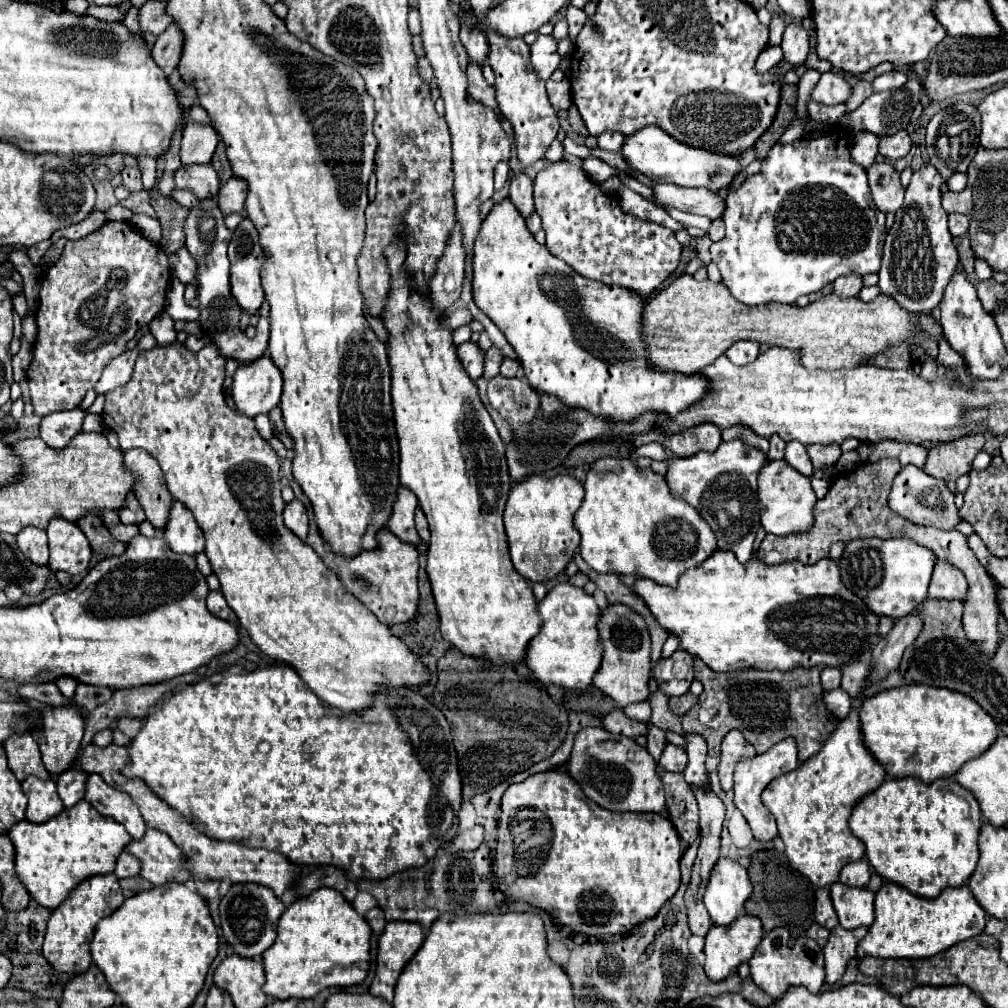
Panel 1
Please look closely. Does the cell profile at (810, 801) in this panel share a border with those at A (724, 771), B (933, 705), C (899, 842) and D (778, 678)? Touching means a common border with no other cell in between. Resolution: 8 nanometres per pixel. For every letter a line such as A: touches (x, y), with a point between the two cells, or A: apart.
A: apart
B: touches (866, 743)
C: touches (850, 815)
D: touches (822, 745)

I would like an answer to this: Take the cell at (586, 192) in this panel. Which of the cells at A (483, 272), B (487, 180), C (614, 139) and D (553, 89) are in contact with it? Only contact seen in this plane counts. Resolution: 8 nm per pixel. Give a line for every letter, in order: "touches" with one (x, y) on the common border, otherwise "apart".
A: touches (592, 279)
B: apart
C: apart
D: apart

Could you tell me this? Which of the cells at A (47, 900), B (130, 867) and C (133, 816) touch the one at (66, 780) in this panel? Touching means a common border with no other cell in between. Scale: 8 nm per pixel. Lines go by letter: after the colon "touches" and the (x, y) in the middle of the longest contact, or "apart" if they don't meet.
A: touches (74, 805)
B: apart
C: touches (84, 786)

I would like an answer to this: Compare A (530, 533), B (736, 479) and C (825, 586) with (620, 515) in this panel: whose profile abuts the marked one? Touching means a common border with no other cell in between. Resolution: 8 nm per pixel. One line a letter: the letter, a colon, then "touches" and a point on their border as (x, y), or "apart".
A: touches (575, 514)
B: touches (694, 508)
C: touches (680, 575)

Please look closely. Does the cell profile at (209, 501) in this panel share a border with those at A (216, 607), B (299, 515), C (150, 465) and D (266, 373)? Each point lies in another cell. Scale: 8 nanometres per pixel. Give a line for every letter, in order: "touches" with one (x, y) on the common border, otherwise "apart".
A: touches (225, 600)
B: touches (288, 527)
C: touches (159, 467)
D: touches (243, 414)

